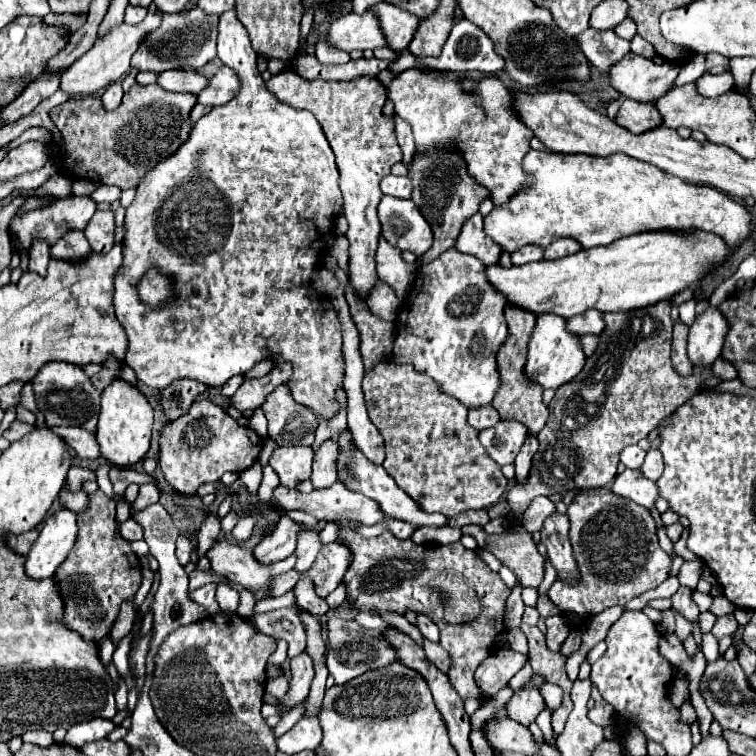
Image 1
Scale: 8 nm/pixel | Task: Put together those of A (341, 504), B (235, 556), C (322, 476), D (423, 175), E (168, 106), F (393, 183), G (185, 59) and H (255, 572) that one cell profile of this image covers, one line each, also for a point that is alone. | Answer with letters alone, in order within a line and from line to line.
A
B H
C
D
E
F
G

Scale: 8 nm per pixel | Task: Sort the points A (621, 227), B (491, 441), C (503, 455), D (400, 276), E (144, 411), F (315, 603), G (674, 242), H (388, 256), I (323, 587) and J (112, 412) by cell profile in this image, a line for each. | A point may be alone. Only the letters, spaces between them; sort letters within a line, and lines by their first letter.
A
B C
D H
E J
F
G
I

